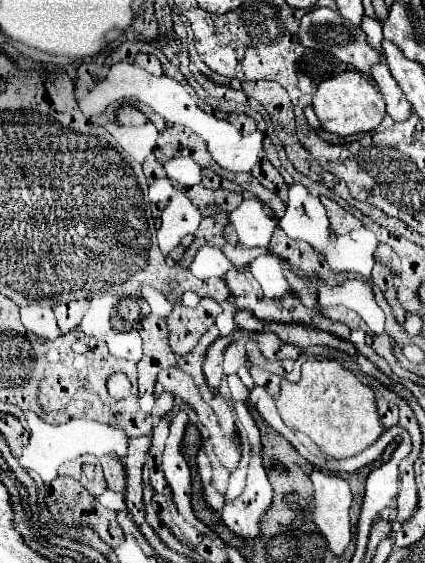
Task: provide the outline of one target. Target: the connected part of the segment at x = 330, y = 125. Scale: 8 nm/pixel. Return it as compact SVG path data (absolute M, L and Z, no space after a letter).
M347 70L335 78L321 82L313 96L313 110L315 110L321 126L327 132L333 132L337 136L373 132L385 118L385 102L383 102L381 92L377 90L375 84L369 82L369 78L365 74L361 74L357 70Z

